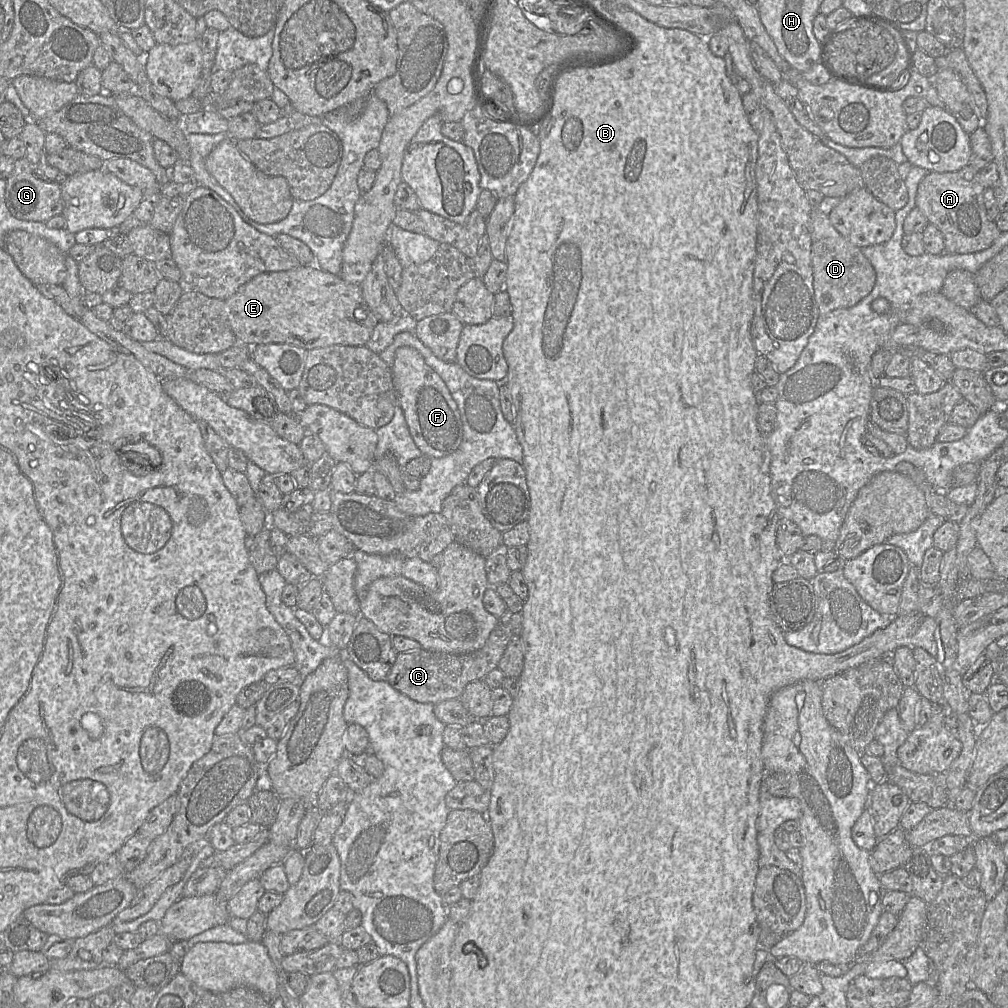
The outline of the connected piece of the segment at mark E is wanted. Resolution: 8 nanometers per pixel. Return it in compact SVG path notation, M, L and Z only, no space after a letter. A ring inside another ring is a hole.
M315 264L287 271L261 273L241 285L225 300L225 306L237 342L247 346L284 343L305 350L332 345L365 346L379 323L363 297L361 285L348 283L339 275L326 272Z

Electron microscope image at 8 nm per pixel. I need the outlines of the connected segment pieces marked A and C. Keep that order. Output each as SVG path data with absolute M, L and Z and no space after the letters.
M967 165L957 172L928 172L919 183L916 207L928 223L935 225L942 233L945 253L969 254L985 250L1001 234L995 221L987 216L984 204L986 188L979 181L978 171Z
M499 624L490 633L485 645L473 653L450 654L426 651L422 648L398 653L386 681L397 691L419 703L437 704L459 699L465 687L498 668L498 663L512 638L507 625Z

